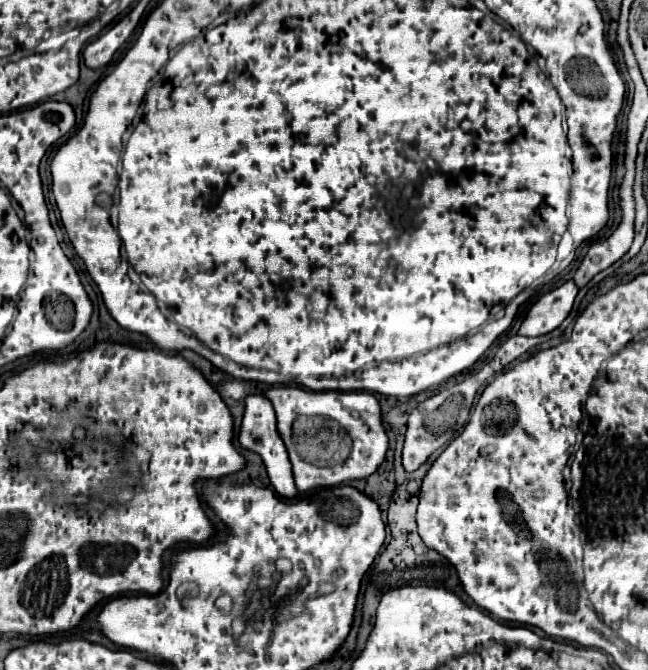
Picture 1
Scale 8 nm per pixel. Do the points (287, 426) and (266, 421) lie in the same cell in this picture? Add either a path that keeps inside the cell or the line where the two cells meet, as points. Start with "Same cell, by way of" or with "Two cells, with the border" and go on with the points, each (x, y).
Two cells, with the border (264, 391), (273, 404), (278, 421), (278, 432), (288, 450), (294, 480), (301, 495)

